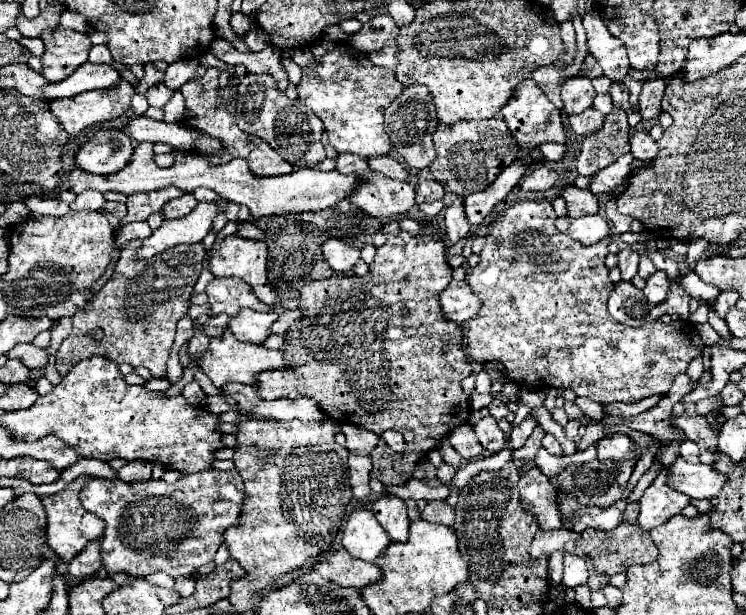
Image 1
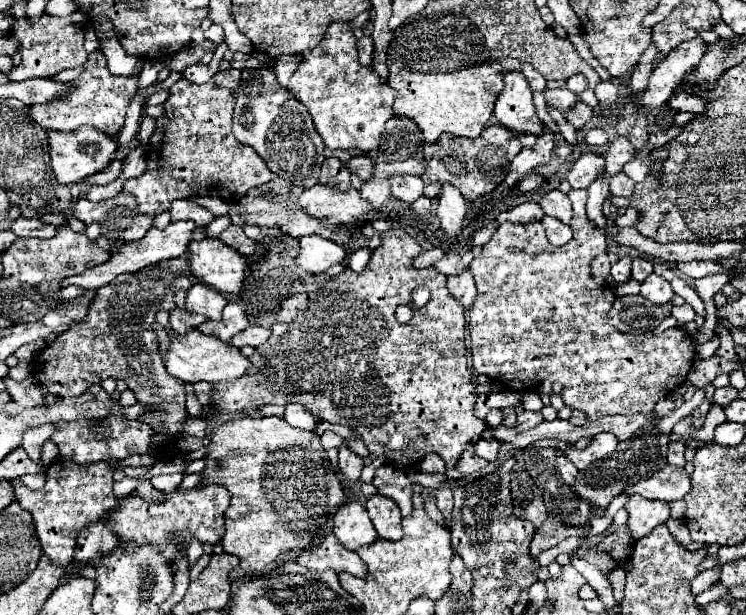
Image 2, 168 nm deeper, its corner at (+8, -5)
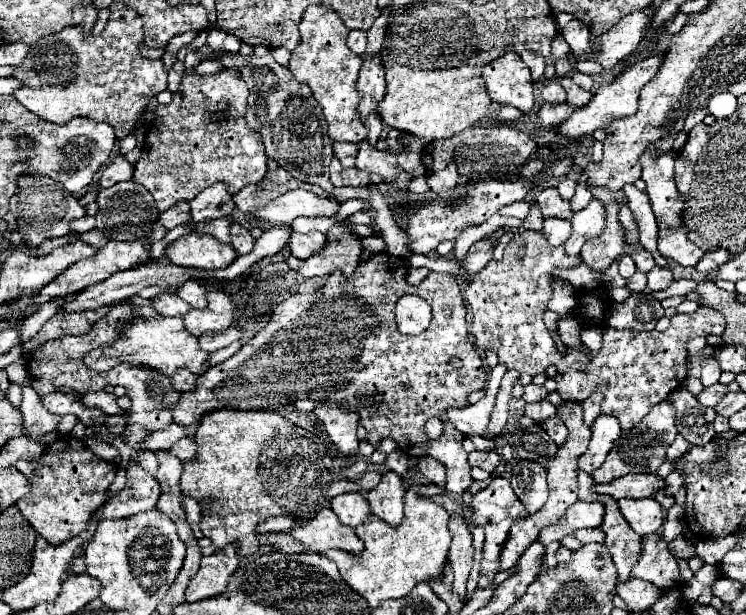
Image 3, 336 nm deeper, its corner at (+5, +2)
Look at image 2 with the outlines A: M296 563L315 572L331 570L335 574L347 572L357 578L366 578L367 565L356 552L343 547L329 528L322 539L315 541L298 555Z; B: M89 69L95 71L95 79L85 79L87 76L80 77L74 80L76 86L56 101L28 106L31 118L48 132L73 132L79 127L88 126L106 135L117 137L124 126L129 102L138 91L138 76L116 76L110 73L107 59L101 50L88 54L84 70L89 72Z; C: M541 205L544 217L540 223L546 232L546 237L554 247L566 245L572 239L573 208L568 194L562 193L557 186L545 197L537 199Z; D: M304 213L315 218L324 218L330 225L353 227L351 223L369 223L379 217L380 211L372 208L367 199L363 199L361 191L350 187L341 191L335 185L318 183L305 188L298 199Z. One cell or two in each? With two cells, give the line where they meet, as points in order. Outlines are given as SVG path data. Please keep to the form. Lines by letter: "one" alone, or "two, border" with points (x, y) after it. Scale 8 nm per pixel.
A: one
B: one
C: two, border (544, 215), (552, 216), (570, 225)
D: one

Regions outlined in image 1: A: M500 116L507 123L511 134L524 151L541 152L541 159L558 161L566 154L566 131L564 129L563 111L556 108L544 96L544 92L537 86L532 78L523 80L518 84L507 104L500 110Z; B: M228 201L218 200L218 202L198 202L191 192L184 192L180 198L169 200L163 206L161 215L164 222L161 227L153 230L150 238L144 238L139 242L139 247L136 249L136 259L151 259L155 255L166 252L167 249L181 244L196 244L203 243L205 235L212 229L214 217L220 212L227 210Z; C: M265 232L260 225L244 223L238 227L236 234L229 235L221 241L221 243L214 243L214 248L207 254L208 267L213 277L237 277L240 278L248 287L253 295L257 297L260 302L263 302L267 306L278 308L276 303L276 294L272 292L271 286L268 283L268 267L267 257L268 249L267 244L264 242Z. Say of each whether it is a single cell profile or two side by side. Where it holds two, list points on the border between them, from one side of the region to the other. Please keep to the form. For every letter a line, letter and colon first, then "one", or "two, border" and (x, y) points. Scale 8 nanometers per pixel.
A: two, border (563, 144), (558, 142), (542, 142), (537, 147), (537, 151)
B: two, border (198, 202), (186, 215), (164, 220)
C: two, border (235, 234), (249, 239), (263, 241)

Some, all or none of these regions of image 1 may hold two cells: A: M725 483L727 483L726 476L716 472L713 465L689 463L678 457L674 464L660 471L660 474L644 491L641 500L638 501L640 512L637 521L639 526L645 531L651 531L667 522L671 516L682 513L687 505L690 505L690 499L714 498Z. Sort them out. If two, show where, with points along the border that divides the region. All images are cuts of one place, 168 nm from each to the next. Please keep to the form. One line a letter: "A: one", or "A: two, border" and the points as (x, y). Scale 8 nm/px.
A: two, border (668, 468), (666, 483), (677, 491), (681, 491), (689, 499)

